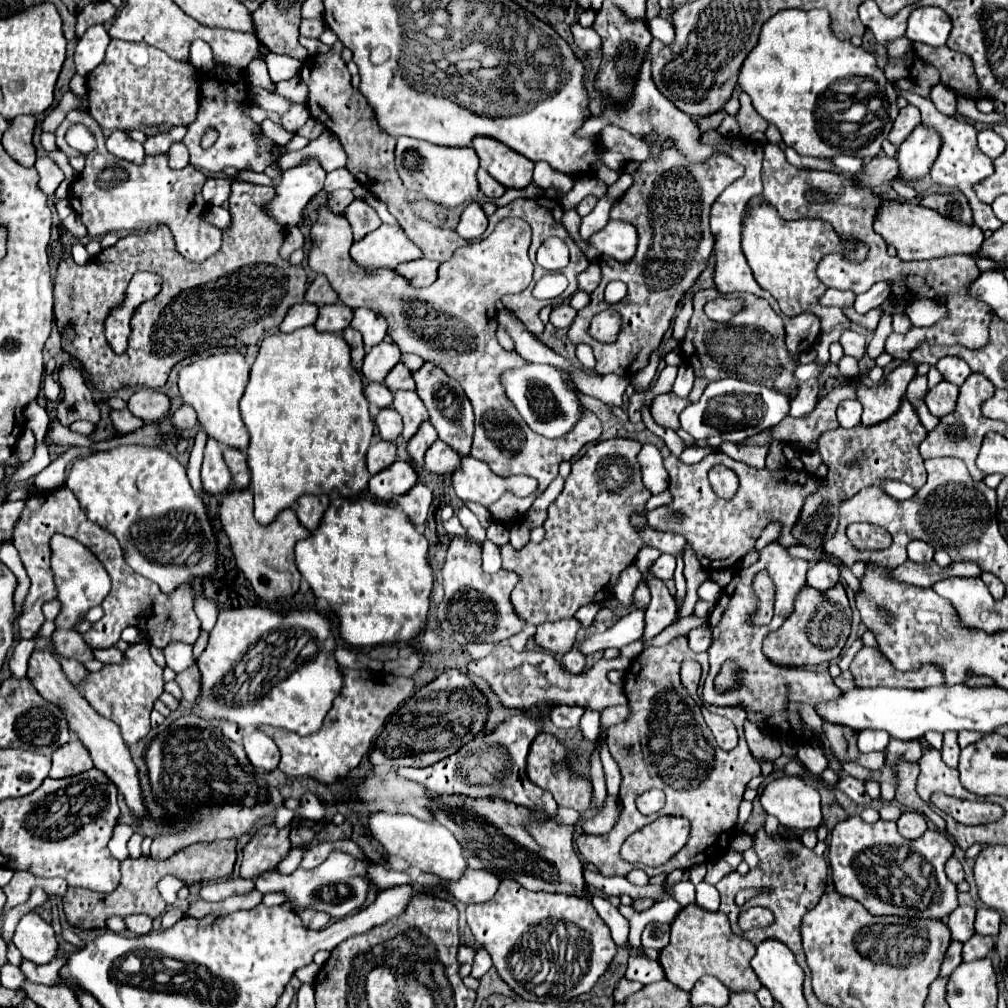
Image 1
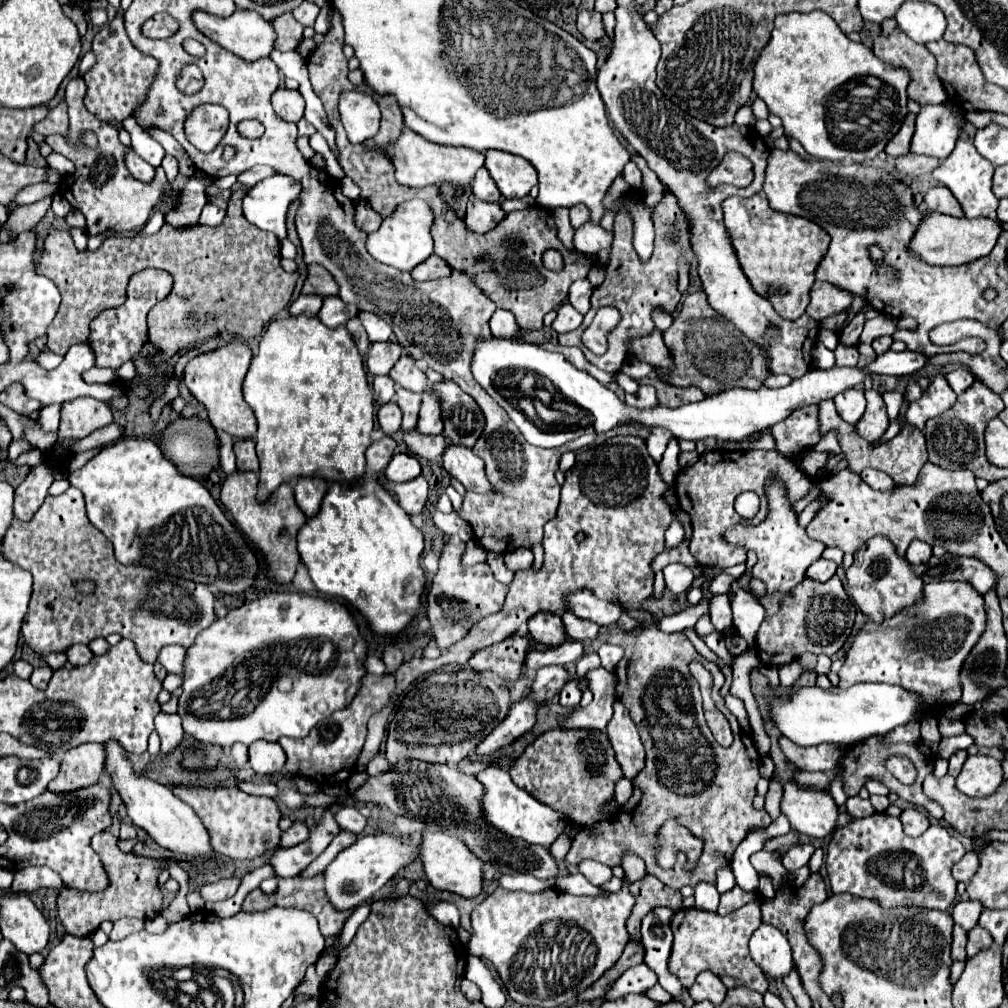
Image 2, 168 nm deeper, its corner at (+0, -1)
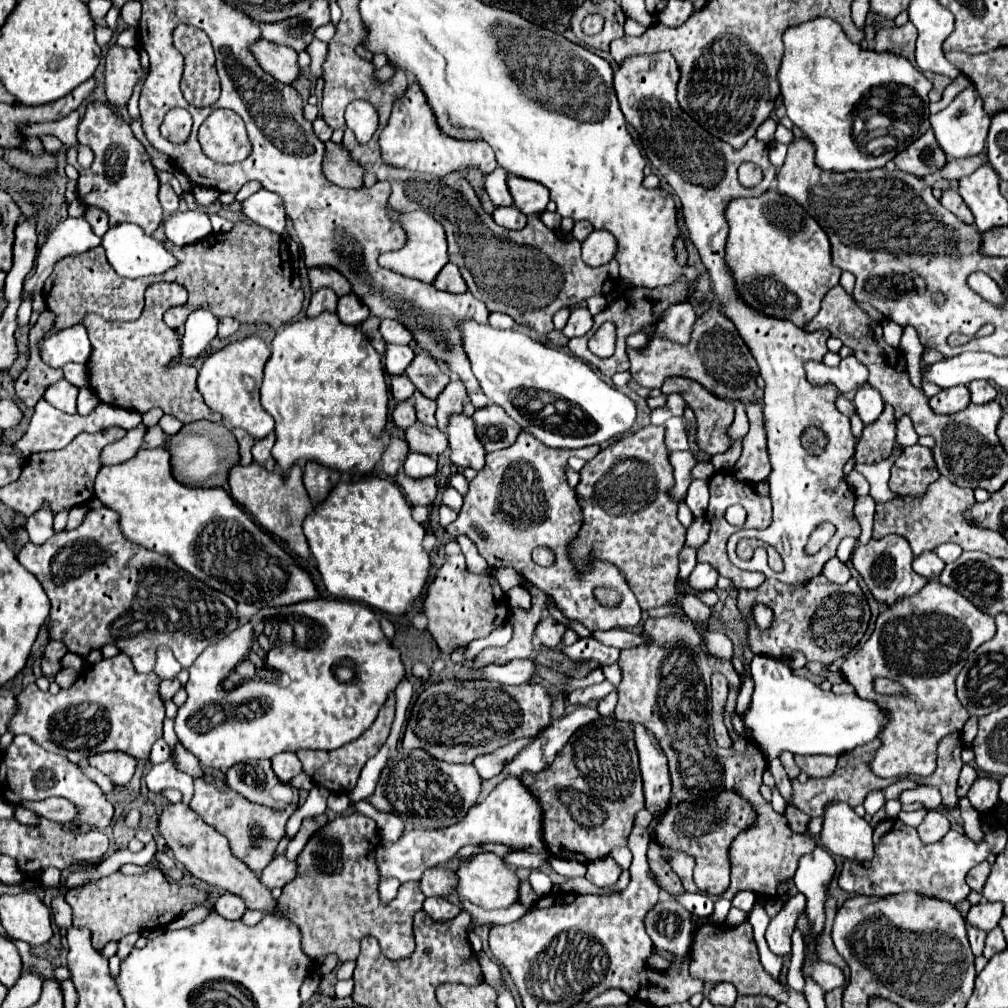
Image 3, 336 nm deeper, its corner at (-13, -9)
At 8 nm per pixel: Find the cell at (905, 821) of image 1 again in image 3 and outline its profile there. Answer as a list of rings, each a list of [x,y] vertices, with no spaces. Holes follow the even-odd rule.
[[[928,812],[922,824],[918,826],[918,836],[926,844],[938,842],[950,830],[950,822],[942,812]]]

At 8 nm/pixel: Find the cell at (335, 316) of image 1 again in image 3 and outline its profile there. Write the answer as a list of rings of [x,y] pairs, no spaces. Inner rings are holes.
[[[350,292],[350,294],[346,294],[346,296],[342,296],[342,298],[338,300],[338,310],[336,310],[336,314],[338,314],[338,318],[340,318],[344,324],[354,324],[354,326],[358,326],[358,324],[362,324],[362,322],[368,318],[370,310],[358,300],[358,296],[354,296],[354,294]]]

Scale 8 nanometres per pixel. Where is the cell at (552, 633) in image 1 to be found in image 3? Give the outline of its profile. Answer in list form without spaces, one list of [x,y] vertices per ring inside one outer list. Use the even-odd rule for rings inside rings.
[[[546,616],[540,620],[538,624],[538,632],[536,636],[540,638],[540,642],[548,648],[558,648],[562,644],[562,636],[566,632],[566,626],[562,626],[560,622],[556,622],[552,616]]]

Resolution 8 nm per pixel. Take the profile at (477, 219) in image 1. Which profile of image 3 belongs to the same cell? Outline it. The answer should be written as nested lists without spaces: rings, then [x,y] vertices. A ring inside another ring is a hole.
[[[508,206],[508,208],[496,208],[492,212],[492,218],[498,226],[508,228],[508,230],[522,230],[526,226],[526,216],[516,208],[516,206]]]

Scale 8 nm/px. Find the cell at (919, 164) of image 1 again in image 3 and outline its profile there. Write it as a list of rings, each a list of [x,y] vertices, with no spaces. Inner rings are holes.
[[[966,88],[948,108],[938,114],[930,114],[930,124],[940,148],[948,158],[970,158],[984,150],[990,118],[992,116],[986,116],[986,112],[982,112],[982,100],[978,100],[974,88]]]

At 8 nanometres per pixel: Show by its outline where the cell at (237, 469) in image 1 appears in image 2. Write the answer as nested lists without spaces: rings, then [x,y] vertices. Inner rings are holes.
[[[255,438],[249,440],[235,440],[235,456],[237,456],[237,470],[259,470],[259,460],[255,454]]]

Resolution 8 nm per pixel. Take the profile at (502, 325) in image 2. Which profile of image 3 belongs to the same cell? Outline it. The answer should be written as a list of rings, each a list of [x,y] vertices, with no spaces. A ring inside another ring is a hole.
[[[492,312],[490,314],[490,326],[492,328],[498,328],[498,330],[512,330],[516,326],[514,318],[508,316],[508,314],[502,314],[502,312]]]

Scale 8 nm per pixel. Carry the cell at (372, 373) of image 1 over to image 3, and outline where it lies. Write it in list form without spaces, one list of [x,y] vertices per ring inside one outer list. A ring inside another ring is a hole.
[[[388,346],[386,348],[386,356],[384,356],[384,366],[386,366],[386,372],[390,376],[398,376],[398,374],[404,374],[406,366],[412,362],[414,358],[414,352],[410,346]]]

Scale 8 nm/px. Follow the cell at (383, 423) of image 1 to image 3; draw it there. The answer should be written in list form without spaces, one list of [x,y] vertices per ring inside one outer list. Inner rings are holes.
[[[410,400],[400,402],[400,404],[394,408],[392,418],[394,418],[394,422],[396,422],[398,428],[402,428],[402,430],[410,428],[410,426],[416,422],[416,412],[414,412],[412,402],[410,402]]]

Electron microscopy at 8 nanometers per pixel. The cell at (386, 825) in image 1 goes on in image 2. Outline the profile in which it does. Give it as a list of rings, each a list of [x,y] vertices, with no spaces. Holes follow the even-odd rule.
[[[425,830],[423,844],[421,844],[421,856],[425,874],[433,888],[437,890],[449,890],[463,898],[475,898],[483,892],[483,860],[479,860],[463,840],[455,836],[447,836],[445,832],[431,832]]]

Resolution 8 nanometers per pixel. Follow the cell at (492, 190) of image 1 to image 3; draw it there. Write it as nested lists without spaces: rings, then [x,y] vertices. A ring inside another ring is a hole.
[[[496,168],[492,174],[488,174],[486,192],[494,206],[510,206],[512,204],[510,190],[506,186],[506,170],[504,168]]]

